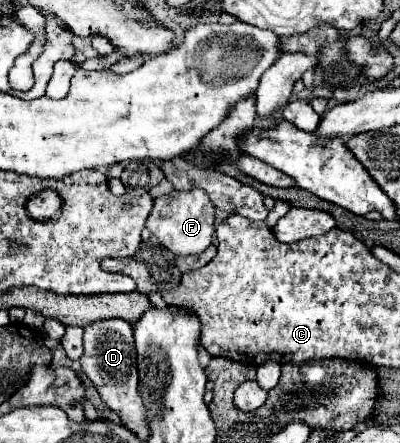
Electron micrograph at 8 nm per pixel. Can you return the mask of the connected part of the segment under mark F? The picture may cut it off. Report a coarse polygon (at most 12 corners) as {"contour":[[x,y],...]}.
{"contour":[[203,189],[155,201],[147,229],[173,255],[213,241],[215,207]]}

